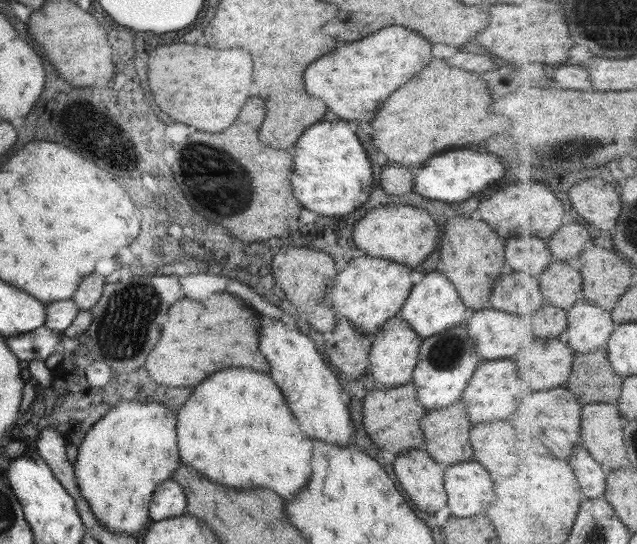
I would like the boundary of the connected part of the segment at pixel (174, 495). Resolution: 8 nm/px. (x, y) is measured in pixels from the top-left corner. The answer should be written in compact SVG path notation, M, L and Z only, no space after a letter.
M171 478L159 482L149 504L149 518L156 522L185 514L186 503L186 497L177 482Z

